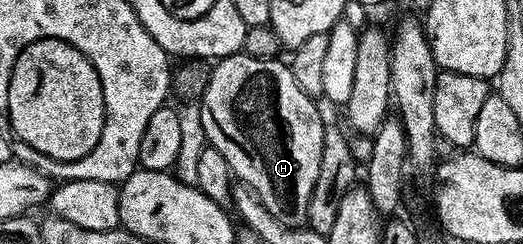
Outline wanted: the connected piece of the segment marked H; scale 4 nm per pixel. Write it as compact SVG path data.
M246 51L235 53L214 62L207 75L207 86L198 102L201 123L205 127L209 145L225 157L225 166L235 172L234 180L254 189L256 197L282 225L307 225L309 201L317 175L321 171L321 151L325 120L319 114L316 102L293 79L290 64L279 59L251 57Z

